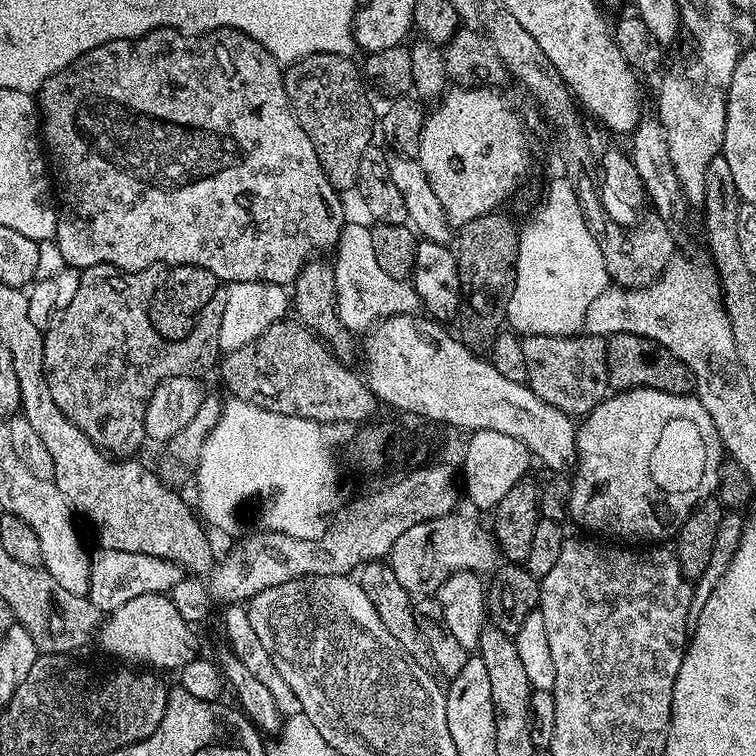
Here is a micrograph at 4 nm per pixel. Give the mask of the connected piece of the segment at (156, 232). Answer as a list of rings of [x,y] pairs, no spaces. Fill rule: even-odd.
[[[156,28],[145,36],[138,36],[134,40],[111,40],[97,48],[91,48],[86,54],[82,54],[70,66],[66,66],[58,74],[54,74],[40,87],[38,93],[38,111],[42,125],[42,143],[46,149],[47,159],[50,161],[50,172],[54,177],[54,188],[58,193],[58,211],[56,214],[56,235],[54,243],[62,254],[65,265],[69,268],[83,270],[95,264],[109,264],[120,268],[124,272],[137,272],[143,268],[157,266],[171,266],[173,264],[193,264],[210,270],[210,274],[216,276],[220,282],[254,282],[265,280],[271,284],[291,285],[296,275],[302,270],[302,266],[313,259],[314,254],[320,254],[323,248],[335,249],[340,243],[340,232],[344,229],[346,217],[344,217],[344,204],[340,201],[341,193],[326,178],[322,166],[318,162],[318,154],[314,154],[314,142],[306,138],[306,130],[296,120],[292,112],[292,101],[289,100],[284,89],[284,73],[281,61],[276,60],[254,38],[250,38],[244,32],[233,28],[218,28],[215,32],[205,32],[199,36],[189,36],[187,32],[180,32],[177,28]]]

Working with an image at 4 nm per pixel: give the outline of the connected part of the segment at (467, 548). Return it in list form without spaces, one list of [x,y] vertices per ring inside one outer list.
[[[449,514],[442,518],[434,518],[430,522],[418,522],[418,526],[410,526],[398,542],[389,550],[386,563],[394,570],[394,578],[408,591],[413,598],[428,598],[439,593],[442,582],[446,582],[455,572],[474,572],[477,574],[491,574],[498,567],[498,549],[496,538],[487,527],[484,528],[476,520],[461,514]]]

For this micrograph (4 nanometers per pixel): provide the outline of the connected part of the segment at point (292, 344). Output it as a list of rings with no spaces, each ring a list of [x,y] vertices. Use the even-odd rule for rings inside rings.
[[[285,318],[278,321],[278,323],[274,326],[270,326],[270,330],[266,330],[266,334],[262,334],[258,338],[254,338],[254,342],[250,342],[246,346],[242,346],[242,350],[234,350],[233,352],[227,353],[227,355],[219,361],[218,373],[220,372],[221,378],[224,379],[225,386],[232,391],[229,393],[231,393],[235,399],[241,400],[242,402],[250,402],[254,406],[262,406],[266,410],[277,412],[283,416],[297,416],[298,418],[306,418],[307,420],[316,420],[319,424],[345,425],[349,422],[348,420],[360,420],[356,422],[367,421],[369,418],[375,417],[372,415],[375,414],[376,408],[378,409],[376,396],[370,389],[368,389],[367,383],[365,383],[361,377],[359,380],[359,378],[356,377],[355,374],[348,369],[348,367],[349,365],[345,363],[345,361],[337,360],[336,357],[328,351],[324,341],[321,340],[319,336],[314,335],[306,325],[300,323],[299,319]]]

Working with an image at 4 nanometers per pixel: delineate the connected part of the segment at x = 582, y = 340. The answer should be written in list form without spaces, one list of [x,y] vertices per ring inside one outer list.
[[[526,336],[522,339],[522,354],[526,358],[527,385],[558,410],[573,418],[583,418],[608,399],[608,341],[603,336]]]

